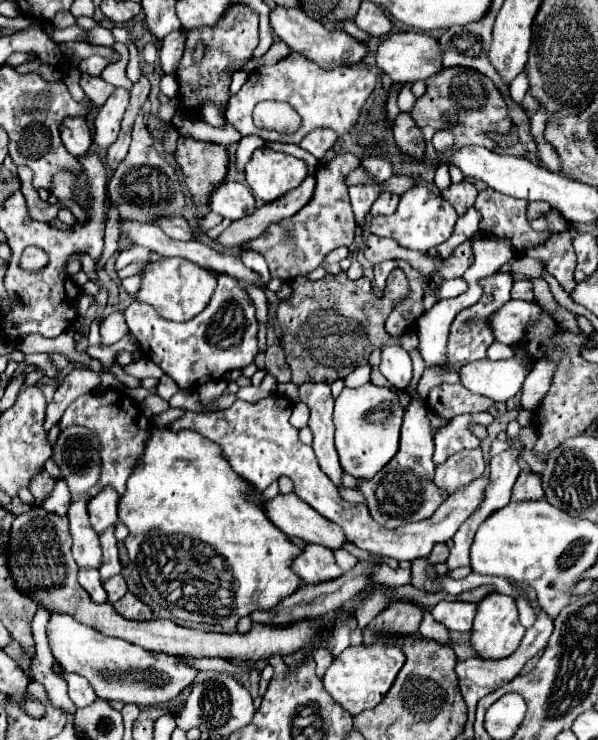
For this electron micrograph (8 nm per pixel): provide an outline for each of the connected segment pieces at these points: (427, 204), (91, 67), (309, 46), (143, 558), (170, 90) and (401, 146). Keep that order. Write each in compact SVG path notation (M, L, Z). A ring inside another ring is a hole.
M415 185L413 189L405 191L405 195L401 195L399 207L395 213L373 217L369 229L373 231L373 235L395 239L401 247L427 253L429 249L449 239L449 235L453 233L455 221L457 221L457 211L453 211L449 201L445 201L441 195L427 193L427 189L421 185Z
M93 55L89 59L83 59L81 65L79 65L81 73L89 73L89 75L101 75L101 71L105 67L107 67L107 61L103 57L97 57L97 55Z
M277 5L275 9L271 9L269 15L271 21L271 29L273 33L285 41L293 51L303 53L305 57L317 61L323 67L335 67L335 65L355 65L357 61L361 61L367 53L365 45L357 39L353 39L351 35L347 35L345 31L327 31L319 21L309 19L301 9L293 9L293 7L281 7Z
M153 427L151 429L151 435L145 445L145 453L127 479L125 495L119 499L119 521L125 523L129 529L129 535L125 539L125 549L141 577L143 587L147 589L147 593L151 595L151 599L155 603L159 603L161 607L167 607L175 617L193 621L193 623L209 623L209 625L219 623L223 627L223 631L235 631L235 625L243 615L249 615L255 609L275 607L279 603L279 599L291 595L301 585L301 579L289 569L291 561L301 553L301 549L297 545L293 545L289 541L289 537L285 537L277 527L273 527L273 523L265 517L265 513L255 503L247 501L243 493L245 493L245 483L239 479L237 473L233 473L229 463L225 463L221 449L215 443L211 443L203 435L189 431L189 429L185 429L185 431L171 431L169 427Z
M163 75L161 79L161 93L167 97L175 97L179 93L179 83L175 75Z
M399 113L393 135L395 135L395 145L403 157L405 155L417 155L417 159L423 157L425 141L423 141L421 129L413 123L409 113Z

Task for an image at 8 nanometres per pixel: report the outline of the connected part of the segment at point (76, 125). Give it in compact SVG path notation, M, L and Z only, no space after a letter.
M85 117L65 119L61 123L61 141L71 155L85 155L91 147L91 129Z

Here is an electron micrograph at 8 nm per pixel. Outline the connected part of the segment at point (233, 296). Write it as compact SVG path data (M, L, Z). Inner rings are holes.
M217 275L217 289L209 305L191 321L165 321L153 307L139 301L133 301L123 315L141 353L157 363L181 389L197 389L209 379L225 377L231 369L243 369L253 363L259 351L255 305L237 279L229 275Z

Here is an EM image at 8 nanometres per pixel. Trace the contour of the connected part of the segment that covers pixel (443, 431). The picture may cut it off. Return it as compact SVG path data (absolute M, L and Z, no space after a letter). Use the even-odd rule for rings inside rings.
M473 413L473 415L459 415L451 419L445 427L439 427L435 433L435 453L433 463L439 465L447 457L463 449L475 449L481 441L471 433L473 425L489 425L493 421L491 413Z

